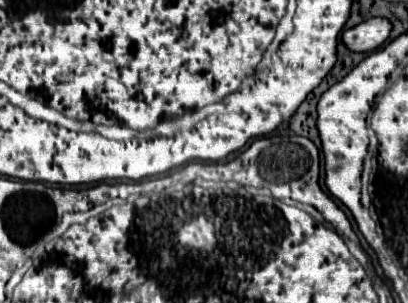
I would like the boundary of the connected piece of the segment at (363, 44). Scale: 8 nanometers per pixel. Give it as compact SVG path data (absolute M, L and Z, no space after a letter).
M374 17L342 33L342 43L354 53L370 53L378 49L390 35L390 21Z

